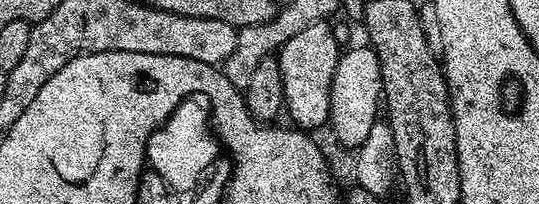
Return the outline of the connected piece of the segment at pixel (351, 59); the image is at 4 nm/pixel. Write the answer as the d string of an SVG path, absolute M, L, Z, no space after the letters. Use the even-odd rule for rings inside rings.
M368 45L359 46L340 55L330 86L330 128L336 138L350 150L358 149L369 136L381 108L383 80L380 78L380 60Z

